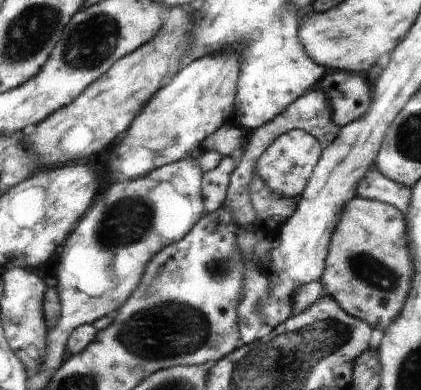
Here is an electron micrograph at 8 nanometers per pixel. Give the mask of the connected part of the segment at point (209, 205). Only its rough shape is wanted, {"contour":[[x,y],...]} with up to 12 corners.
{"contour":[[238,147],[202,174],[204,214],[226,199],[230,173],[242,159]]}

